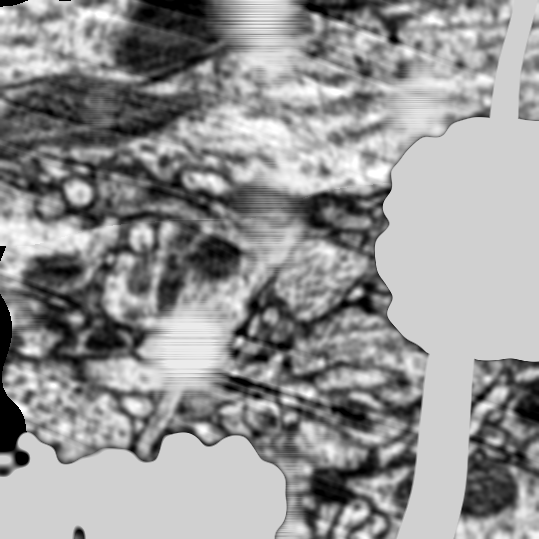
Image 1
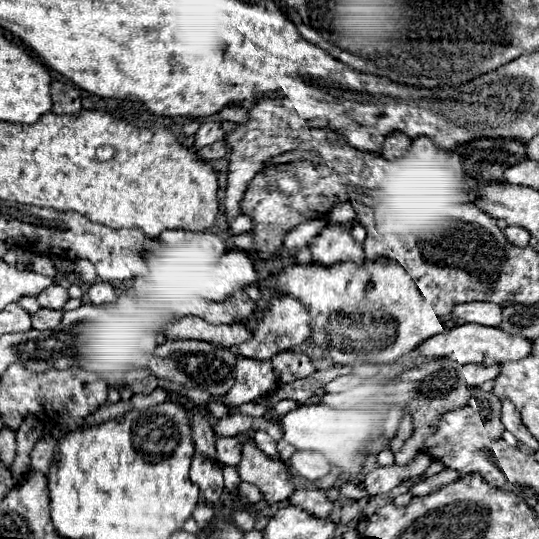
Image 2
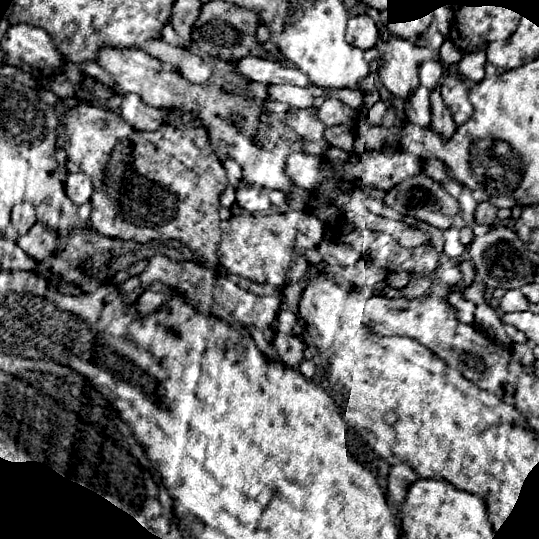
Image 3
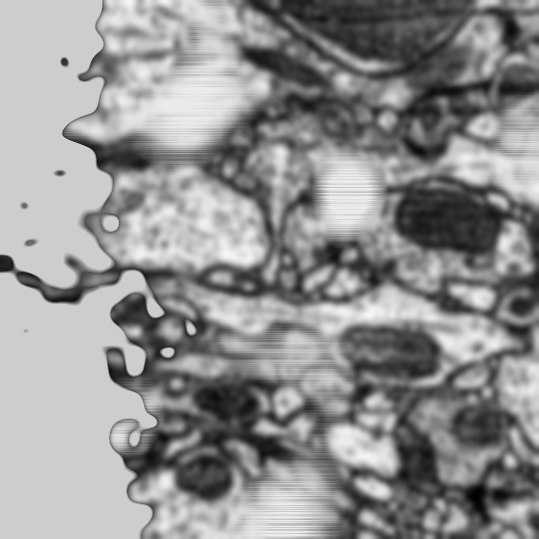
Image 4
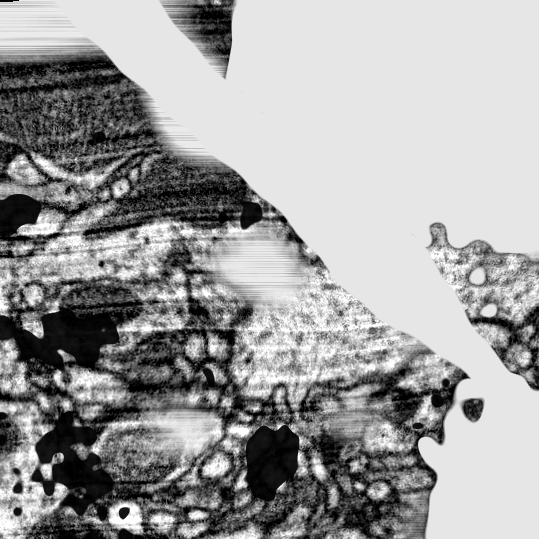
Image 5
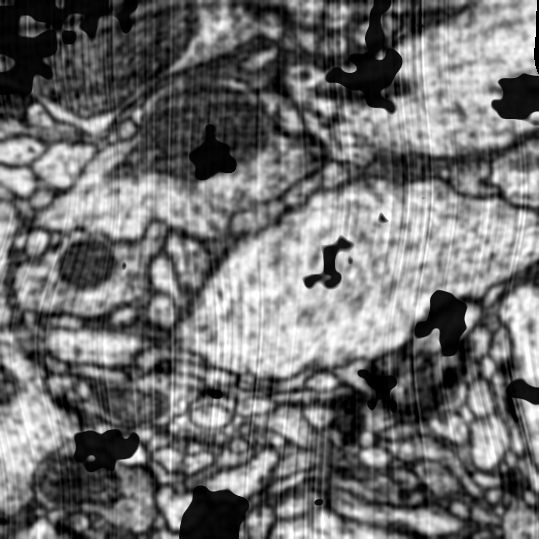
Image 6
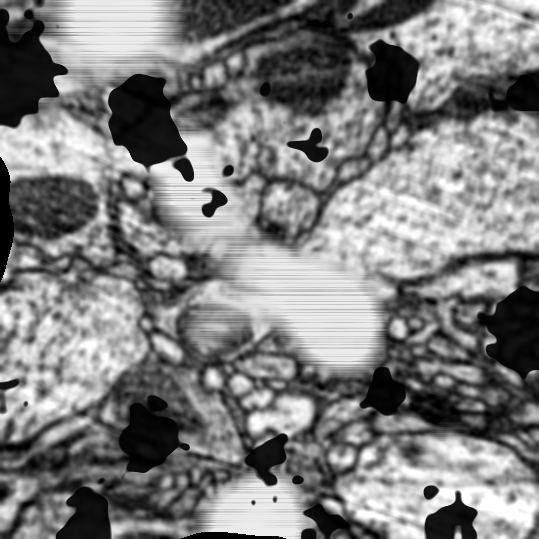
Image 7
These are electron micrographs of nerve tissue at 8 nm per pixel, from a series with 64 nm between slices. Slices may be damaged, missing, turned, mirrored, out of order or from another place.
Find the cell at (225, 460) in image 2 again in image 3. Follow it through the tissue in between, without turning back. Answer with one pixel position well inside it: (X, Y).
(419, 108)

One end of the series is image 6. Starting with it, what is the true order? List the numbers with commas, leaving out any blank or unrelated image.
6, 5, 7, 4, 2, 3, 1

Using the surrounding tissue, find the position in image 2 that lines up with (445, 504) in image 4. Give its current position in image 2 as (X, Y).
(397, 464)

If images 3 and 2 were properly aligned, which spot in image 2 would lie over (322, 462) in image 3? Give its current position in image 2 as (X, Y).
(148, 53)

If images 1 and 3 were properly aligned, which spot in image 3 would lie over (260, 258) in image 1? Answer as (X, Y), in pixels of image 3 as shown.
(194, 226)

